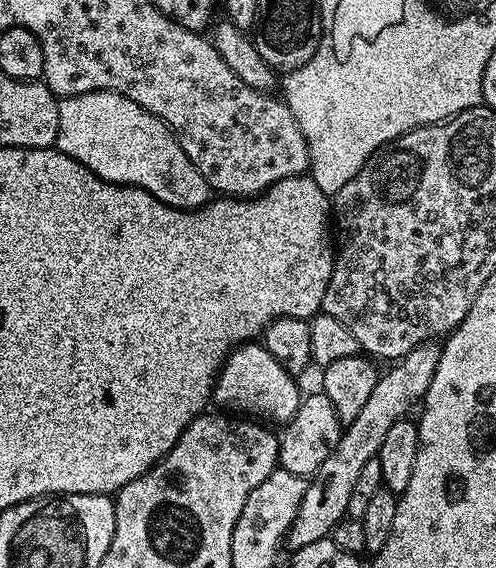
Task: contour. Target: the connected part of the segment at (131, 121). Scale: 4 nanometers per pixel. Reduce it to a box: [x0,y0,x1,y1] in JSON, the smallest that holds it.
[55,93,210,209]

